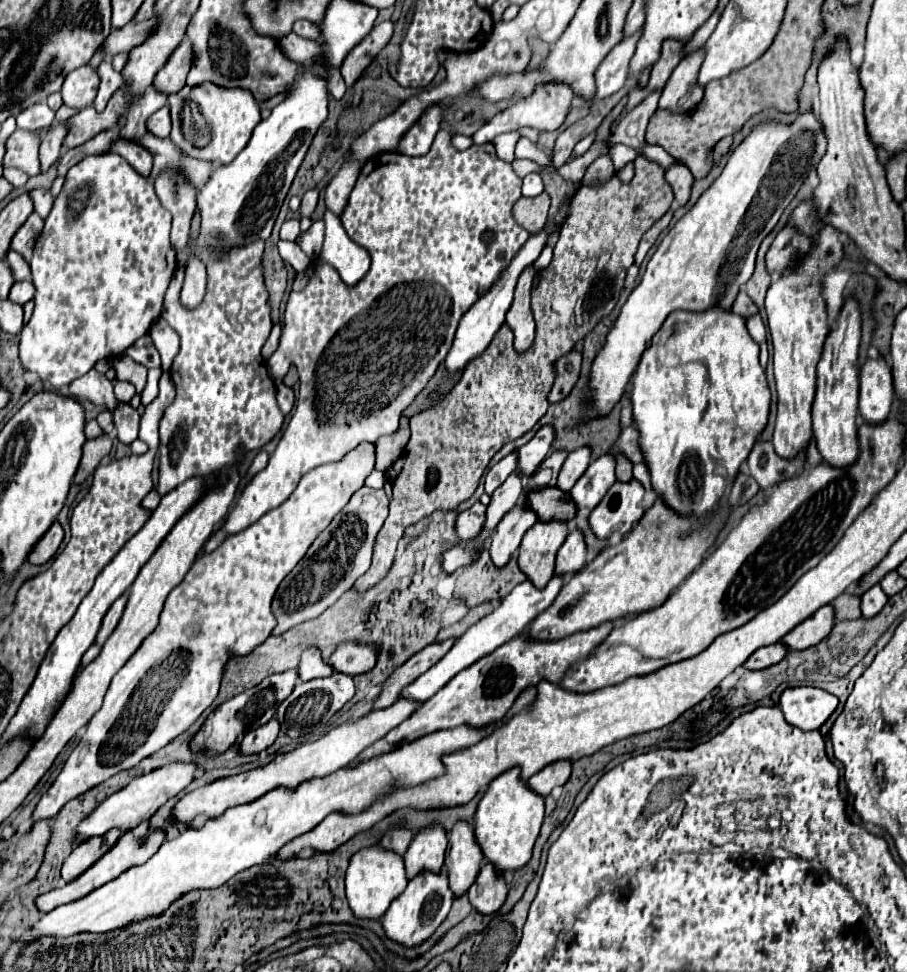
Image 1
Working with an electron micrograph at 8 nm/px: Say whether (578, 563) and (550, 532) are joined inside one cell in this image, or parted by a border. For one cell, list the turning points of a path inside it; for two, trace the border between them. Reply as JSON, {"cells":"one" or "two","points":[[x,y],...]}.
{"cells":"two","points":[[554,575],[557,553],[559,552],[559,549],[563,546],[565,539],[569,536],[571,528]]}

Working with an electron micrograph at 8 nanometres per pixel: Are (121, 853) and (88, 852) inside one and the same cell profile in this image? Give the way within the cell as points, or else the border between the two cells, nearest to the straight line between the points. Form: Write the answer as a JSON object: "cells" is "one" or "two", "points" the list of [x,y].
{"cells":"two","points":[[64,884],[78,879],[85,871],[88,871],[107,851],[110,851],[110,848],[117,844],[117,841],[124,834]]}

